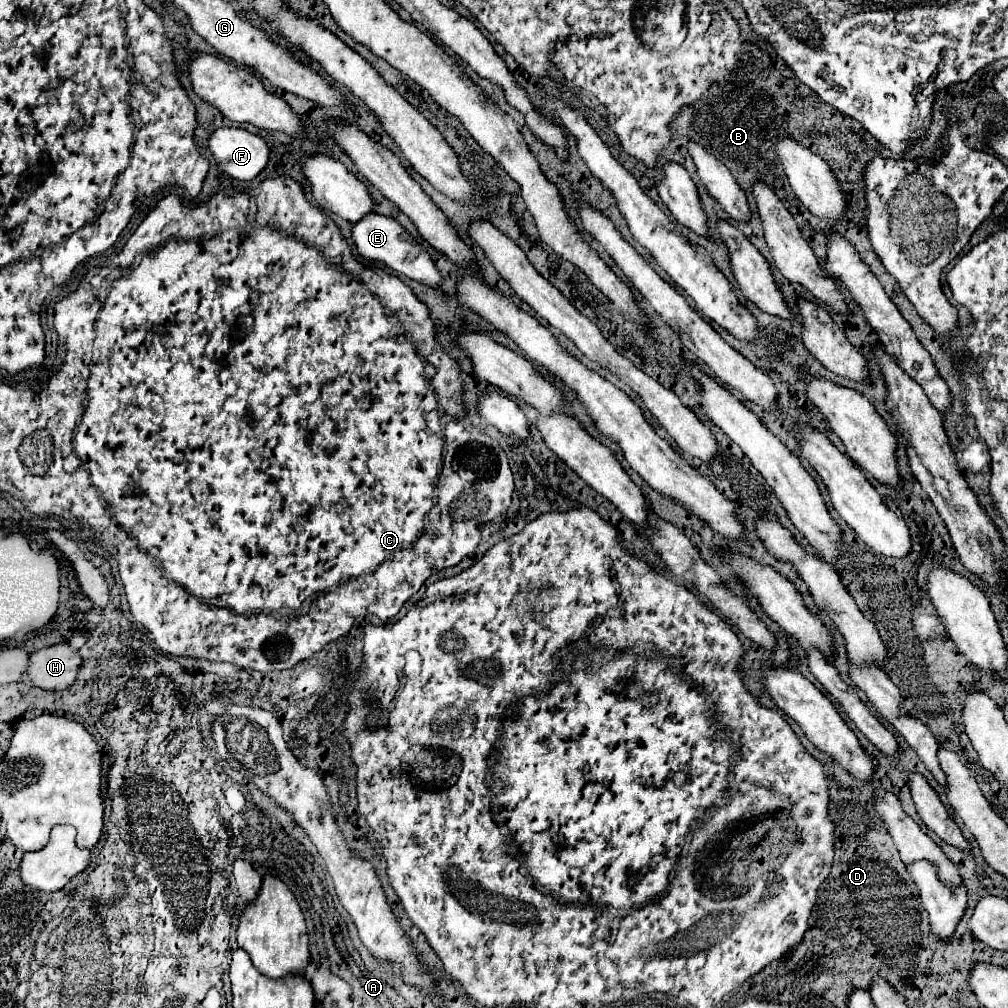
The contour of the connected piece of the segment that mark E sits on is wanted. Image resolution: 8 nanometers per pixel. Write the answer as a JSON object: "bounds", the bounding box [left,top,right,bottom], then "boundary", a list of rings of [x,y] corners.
{"bounds":[350,213,442,287],"boundary":[[[380,213],[364,215],[360,221],[356,221],[352,225],[350,239],[352,239],[358,255],[362,255],[364,259],[380,261],[406,277],[420,281],[420,283],[426,283],[426,285],[432,285],[432,287],[440,285],[440,281],[442,281],[442,275],[436,271],[434,261],[430,259],[428,251],[418,241],[414,241],[412,235],[406,233],[404,227],[400,227],[392,217],[384,217]]]}

